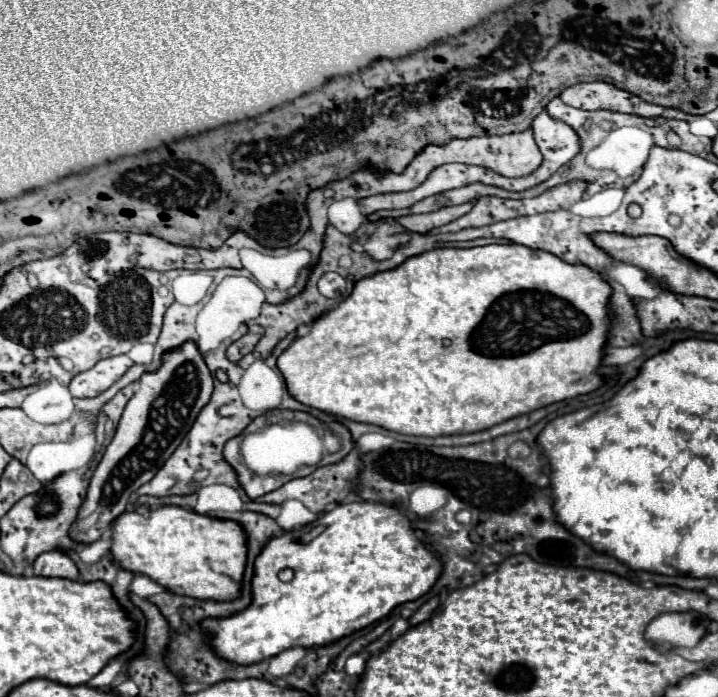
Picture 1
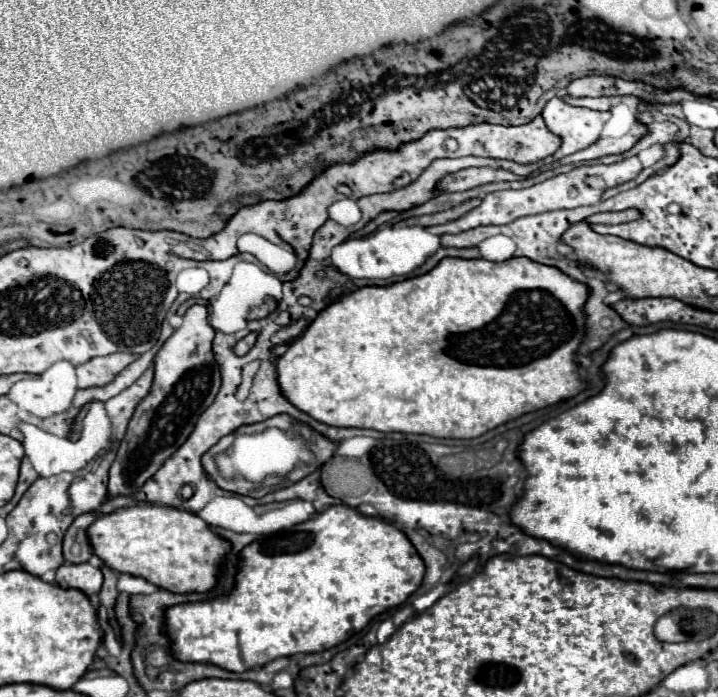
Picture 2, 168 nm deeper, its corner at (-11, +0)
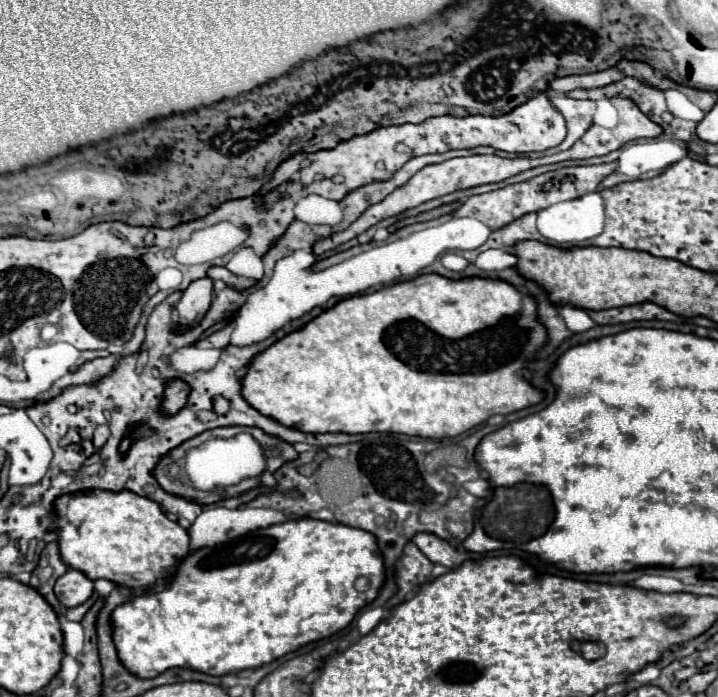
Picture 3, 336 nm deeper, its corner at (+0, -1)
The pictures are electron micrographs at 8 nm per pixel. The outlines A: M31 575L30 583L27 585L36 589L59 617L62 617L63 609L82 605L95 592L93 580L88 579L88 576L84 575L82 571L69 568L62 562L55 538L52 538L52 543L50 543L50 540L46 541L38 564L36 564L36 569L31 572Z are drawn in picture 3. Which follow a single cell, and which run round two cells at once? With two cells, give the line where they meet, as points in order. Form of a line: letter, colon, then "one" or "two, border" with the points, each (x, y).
A: two, border (68, 567), (55, 581), (52, 588), (62, 609)

